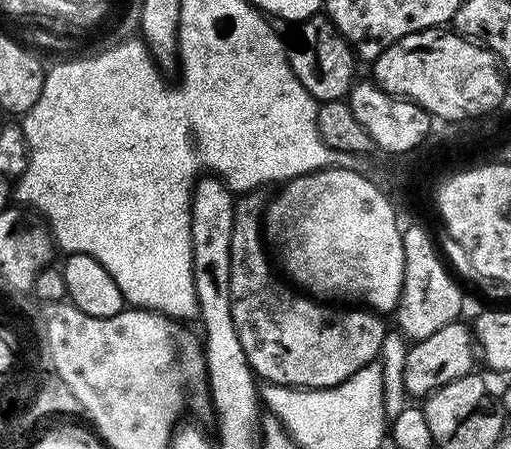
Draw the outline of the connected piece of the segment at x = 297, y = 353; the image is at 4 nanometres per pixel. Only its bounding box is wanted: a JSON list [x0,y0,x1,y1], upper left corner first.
[229,192,389,390]

